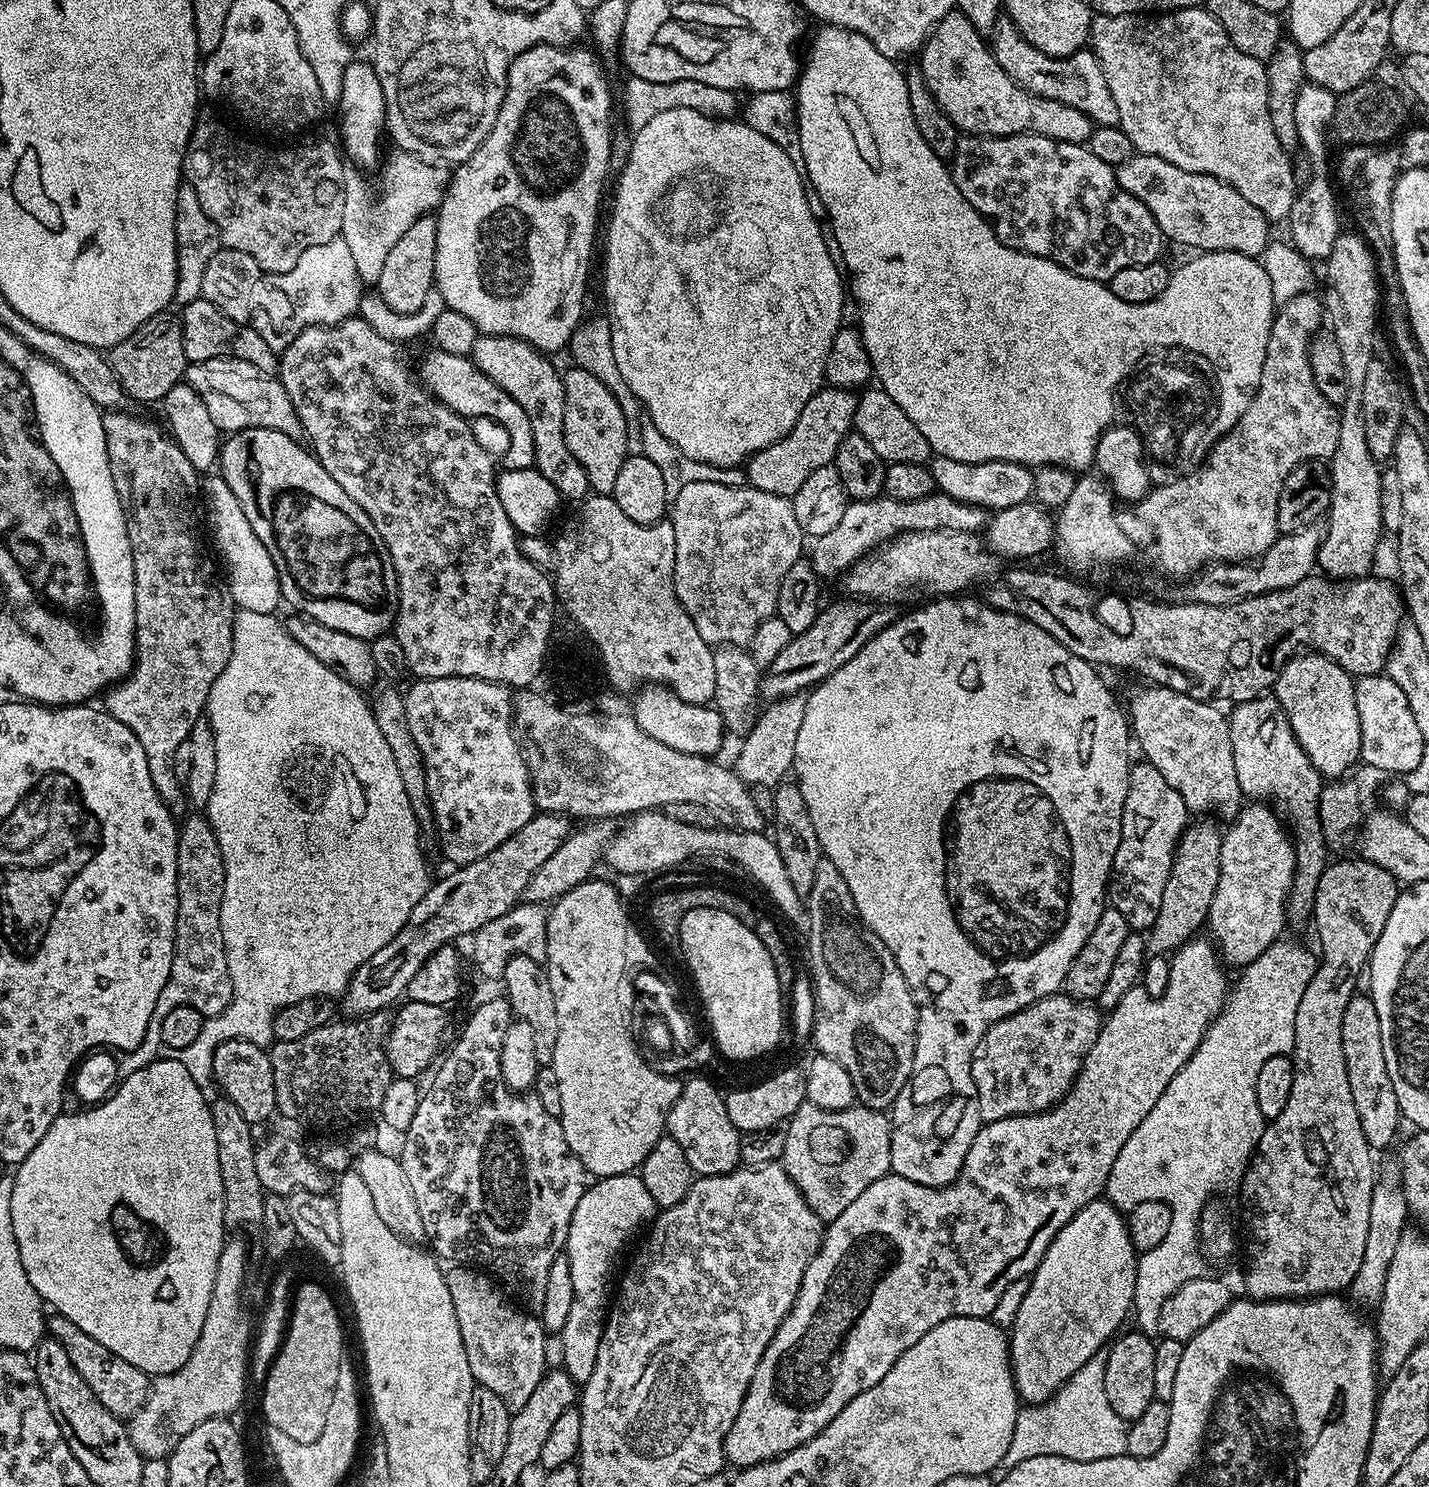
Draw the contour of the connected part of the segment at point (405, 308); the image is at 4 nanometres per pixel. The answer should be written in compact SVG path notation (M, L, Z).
M435 215L420 216L417 221L390 249L390 254L383 263L382 274L374 285L378 300L398 314L414 314L422 309L429 295L434 292L436 275L434 274L434 258L438 250L438 226Z

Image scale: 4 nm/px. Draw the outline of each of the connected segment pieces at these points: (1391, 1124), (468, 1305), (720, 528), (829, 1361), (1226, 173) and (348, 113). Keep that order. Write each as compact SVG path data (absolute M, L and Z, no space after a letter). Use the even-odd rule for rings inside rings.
M1371 995L1353 996L1346 1006L1346 1014L1342 1014L1342 1054L1346 1054L1346 1074L1350 1078L1354 1110L1358 1110L1358 1122L1362 1122L1362 1134L1366 1134L1369 1148L1390 1147L1396 1140L1402 1117L1398 1094L1394 1094L1394 1082L1390 1082L1390 1074L1386 1070L1386 1054L1382 1054L1382 1026Z
M472 1266L449 1268L452 1269L446 1272L448 1289L473 1381L479 1387L494 1390L506 1402L509 1412L522 1410L526 1398L534 1394L546 1371L543 1324L535 1315L517 1307L483 1271Z
M689 482L687 486L682 486L678 494L670 504L670 523L674 526L674 586L676 587L676 597L682 602L686 614L697 628L698 634L708 644L713 646L731 646L733 648L743 648L751 645L754 632L762 622L766 622L771 616L776 615L776 603L778 602L778 586L782 586L782 578L786 578L786 570L794 566L802 559L803 550L806 548L806 537L798 526L798 518L794 518L794 506L791 499L778 494L763 492L751 486L735 488L728 483L719 484L718 482Z
M1193 938L1171 953L1166 977L1168 985L1161 996L1148 996L1144 986L1137 986L1130 989L1120 999L1118 1006L1107 1013L1106 1019L1100 1025L1098 1038L1093 1042L1091 1050L1084 1055L1084 1064L1064 1099L1056 1101L1051 1108L1042 1112L981 1123L974 1142L970 1142L970 1154L966 1154L966 1162L953 1184L944 1188L931 1188L918 1182L910 1182L910 1178L889 1174L878 1178L878 1182L870 1182L870 1186L866 1186L866 1190L862 1190L862 1194L858 1194L858 1198L854 1198L854 1202L850 1202L850 1206L846 1206L846 1210L838 1214L838 1218L831 1220L824 1229L824 1241L820 1243L818 1254L812 1259L810 1266L806 1266L806 1274L802 1278L802 1286L796 1295L794 1306L789 1310L787 1318L780 1323L770 1346L762 1354L758 1370L754 1370L754 1378L748 1387L748 1397L742 1402L738 1418L734 1418L734 1422L728 1427L724 1439L724 1454L729 1465L736 1464L737 1469L749 1468L767 1460L777 1460L779 1456L810 1442L810 1438L824 1432L826 1426L830 1426L830 1422L834 1422L834 1418L838 1418L838 1414L846 1410L848 1403L858 1398L858 1394L878 1386L878 1382L886 1378L890 1366L894 1366L894 1362L898 1362L898 1358L902 1358L902 1354L906 1354L906 1350L910 1350L910 1346L914 1346L914 1342L918 1342L922 1334L934 1330L938 1322L946 1322L946 1318L955 1316L991 1317L994 1306L998 1306L998 1298L1006 1294L1008 1287L1031 1277L1042 1262L1050 1242L1054 1242L1058 1230L1062 1230L1062 1226L1066 1226L1066 1222L1070 1222L1070 1218L1074 1218L1074 1214L1078 1214L1082 1206L1103 1193L1110 1178L1110 1170L1114 1170L1114 1158L1118 1158L1122 1146L1126 1146L1126 1138L1130 1138L1130 1134L1138 1130L1138 1122L1142 1122L1142 1118L1146 1118L1146 1114L1154 1110L1154 1102L1162 1098L1162 1090L1170 1086L1170 1078L1174 1078L1174 1074L1178 1074L1178 1070L1192 1057L1206 1030L1223 1008L1230 991L1230 976L1228 980L1227 974L1224 973L1225 965L1215 947L1207 939L1200 939Z
M1207 7L1178 8L1165 11L1163 14L1133 14L1130 16L1093 15L1092 31L1090 33L1090 51L1098 58L1102 66L1102 74L1106 74L1106 86L1110 86L1110 94L1114 94L1114 103L1118 105L1118 127L1125 132L1133 143L1137 153L1146 156L1157 156L1182 170L1201 172L1224 180L1231 188L1238 190L1246 202L1250 202L1259 210L1269 222L1287 221L1291 212L1291 204L1295 202L1298 193L1296 176L1292 173L1292 164L1288 161L1289 153L1279 144L1278 137L1270 122L1270 113L1267 110L1267 70L1265 61L1250 58L1250 54L1242 54L1234 42L1222 30L1222 22L1210 14Z
M348 63L342 74L342 90L338 97L340 104L340 136L344 139L343 151L353 165L370 170L380 158L380 135L386 132L386 113L384 111L384 95L382 82L378 78L375 67L371 63ZM348 151L348 152L347 152ZM352 159L352 160L351 160Z

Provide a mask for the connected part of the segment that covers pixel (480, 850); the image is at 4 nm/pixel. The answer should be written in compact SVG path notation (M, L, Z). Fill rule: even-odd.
M451 676L450 678L434 678L433 680L417 679L416 685L409 692L403 693L406 706L406 722L410 722L410 734L414 734L414 742L418 742L418 750L422 750L422 762L426 770L426 786L428 787L428 801L432 804L432 819L435 831L440 831L440 848L448 860L453 860L453 865L463 866L490 854L502 842L506 842L514 836L537 811L536 801L532 798L532 779L528 776L528 767L524 761L524 755L520 753L520 743L516 740L516 734L512 730L512 713L514 711L514 696L505 685L496 684L492 680L479 680L478 678L462 678Z

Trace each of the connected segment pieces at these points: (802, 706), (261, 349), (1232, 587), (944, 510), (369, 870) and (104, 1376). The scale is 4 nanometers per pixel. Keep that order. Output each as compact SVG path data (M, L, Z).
M793 694L790 696L782 696L779 700L769 703L768 709L763 709L759 715L756 725L750 729L743 737L744 745L740 748L740 757L734 763L734 771L741 777L741 779L748 786L754 784L772 784L776 786L785 779L784 776L793 771L796 762L796 747L798 746L798 730L802 727L802 718L806 715L807 695Z
M203 298L183 305L180 316L182 336L186 346L186 358L193 364L206 362L214 358L231 358L250 362L250 366L258 366L260 372L275 373L278 368L278 354L270 346L266 346L266 338L258 334L251 323L239 324L234 318L226 318L218 306Z
M1305 526L1296 532L1277 535L1276 540L1266 550L1264 555L1252 562L1216 562L1205 567L1195 577L1196 585L1192 592L1201 604L1237 604L1247 596L1264 598L1264 595L1276 593L1283 588L1294 586L1313 575L1317 567L1316 555L1322 539L1318 531L1311 532L1311 527Z
M938 490L918 502L898 502L887 498L852 500L838 521L838 526L811 541L810 563L817 576L828 581L835 576L843 577L853 564L888 541L895 540L904 532L937 532L949 528L974 534L983 529L989 519L989 513L985 509L966 502L958 502Z
M249 612L246 618L237 618L232 623L230 660L226 662L222 674L218 674L208 695L206 719L214 730L218 770L214 774L214 794L210 794L206 815L216 832L218 850L224 859L224 893L220 903L220 921L232 983L232 1001L222 1014L205 1019L202 1034L198 1034L195 1042L190 1042L190 1046L174 1053L174 1059L182 1062L182 1066L190 1070L190 1078L194 1078L196 1085L205 1090L213 1087L214 1054L225 1039L254 1042L260 1048L267 1049L274 1040L272 1023L275 1022L276 1012L300 999L332 998L335 997L335 992L343 993L358 968L374 958L374 954L378 954L378 950L382 950L386 942L393 940L403 930L414 906L418 906L430 886L428 864L424 861L423 850L420 849L422 829L410 806L406 786L402 786L398 762L394 762L390 745L386 738L382 738L382 730L378 730L371 703L366 696L364 700L365 693L361 689L334 674L332 668L318 662L318 658L314 658L314 654L310 654L306 646L298 646L298 642L294 642L294 638L288 633L287 627L283 623L279 624L276 619L275 615L265 617Z
M59 1314L49 1315L46 1320L46 1332L51 1339L62 1342L62 1346L66 1346L66 1355L70 1357L74 1370L78 1370L78 1374L82 1374L86 1386L90 1386L90 1390L94 1390L94 1398L98 1398L98 1402L102 1402L102 1406L106 1406L106 1410L110 1410L110 1414L121 1418L131 1418L148 1401L150 1387L148 1375L142 1370L138 1370L138 1366L130 1366L130 1362L126 1362L126 1358L118 1358L118 1354L114 1354L114 1350L106 1350L106 1346L102 1346L102 1342L94 1342L94 1338L90 1338L90 1334L86 1334L86 1330L74 1326L74 1322L70 1322L70 1318Z

